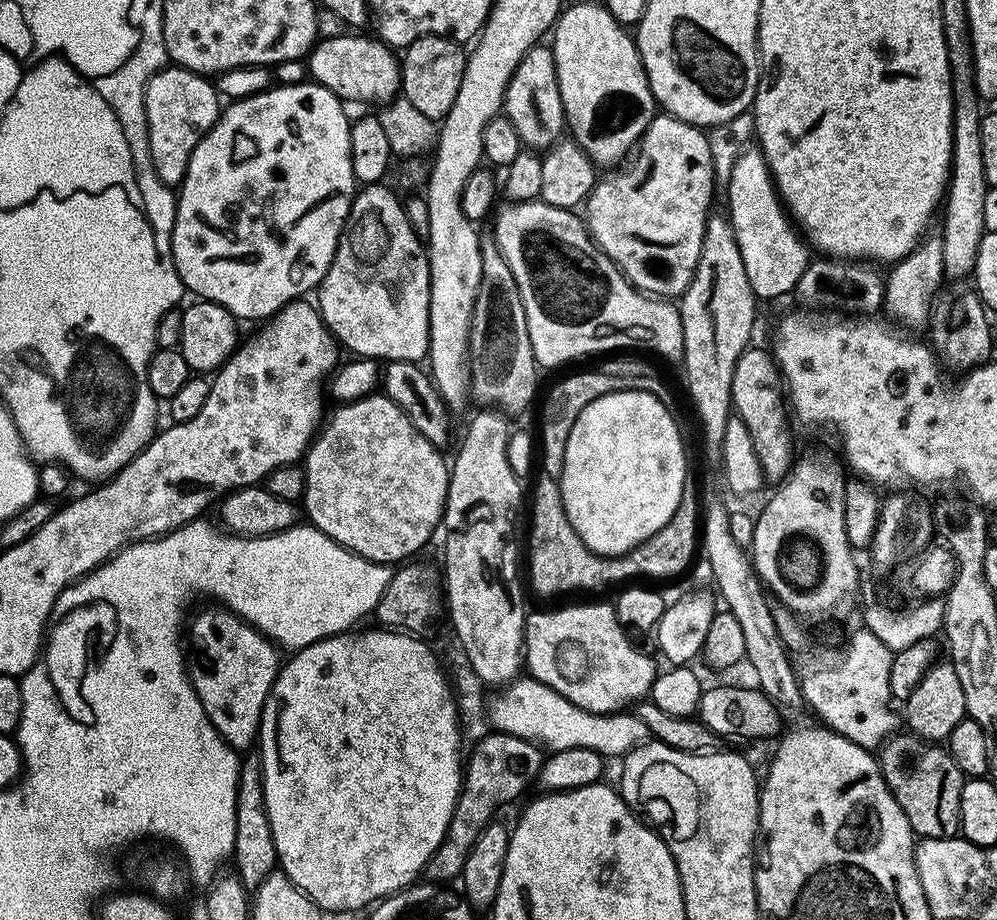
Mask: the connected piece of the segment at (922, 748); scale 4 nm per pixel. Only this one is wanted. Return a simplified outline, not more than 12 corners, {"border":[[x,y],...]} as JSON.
{"border":[[887,739],[880,773],[917,837],[960,830],[966,777],[947,747]]}

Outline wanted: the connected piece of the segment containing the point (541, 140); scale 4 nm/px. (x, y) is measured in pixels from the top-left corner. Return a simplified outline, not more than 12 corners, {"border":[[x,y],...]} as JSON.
{"border":[[551,47],[525,54],[502,112],[521,145],[547,150],[565,135]]}

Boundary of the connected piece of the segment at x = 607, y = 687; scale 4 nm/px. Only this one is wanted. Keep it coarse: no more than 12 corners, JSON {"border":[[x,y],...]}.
{"border":[[611,604],[527,613],[531,679],[611,715],[658,675]]}

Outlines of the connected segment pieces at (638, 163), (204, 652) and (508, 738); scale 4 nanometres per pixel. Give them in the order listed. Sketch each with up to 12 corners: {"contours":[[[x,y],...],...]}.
{"contours":[[[653,116],[597,179],[588,235],[636,291],[680,298],[715,181],[696,125]],[[223,606],[191,617],[190,675],[231,748],[257,743],[277,645]],[[489,732],[467,753],[450,826],[428,860],[455,881],[496,808],[516,800],[546,756]]]}

